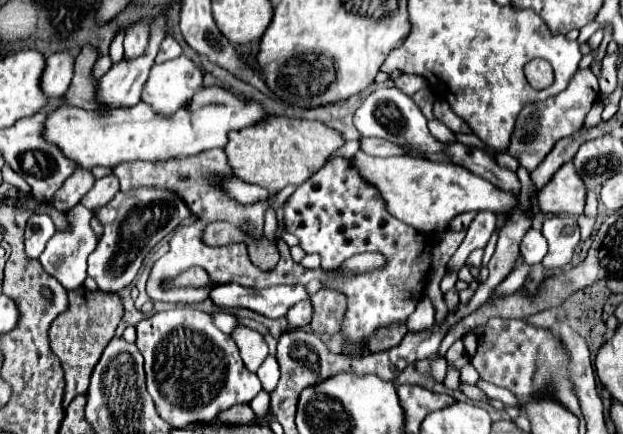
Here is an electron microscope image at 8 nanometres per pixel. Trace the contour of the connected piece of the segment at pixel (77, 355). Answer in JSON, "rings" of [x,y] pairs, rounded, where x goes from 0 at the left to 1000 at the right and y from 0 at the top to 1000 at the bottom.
{"rings":[[[114,668],[111,677],[111,705],[101,724],[88,733],[88,742],[79,756],[79,788],[82,806],[95,820],[101,853],[104,853],[104,908],[101,908],[101,940],[111,935],[111,926],[136,908],[143,894],[143,866],[159,834],[172,788],[185,774],[185,756],[197,733],[197,700],[191,677],[165,677],[162,668]]]}

